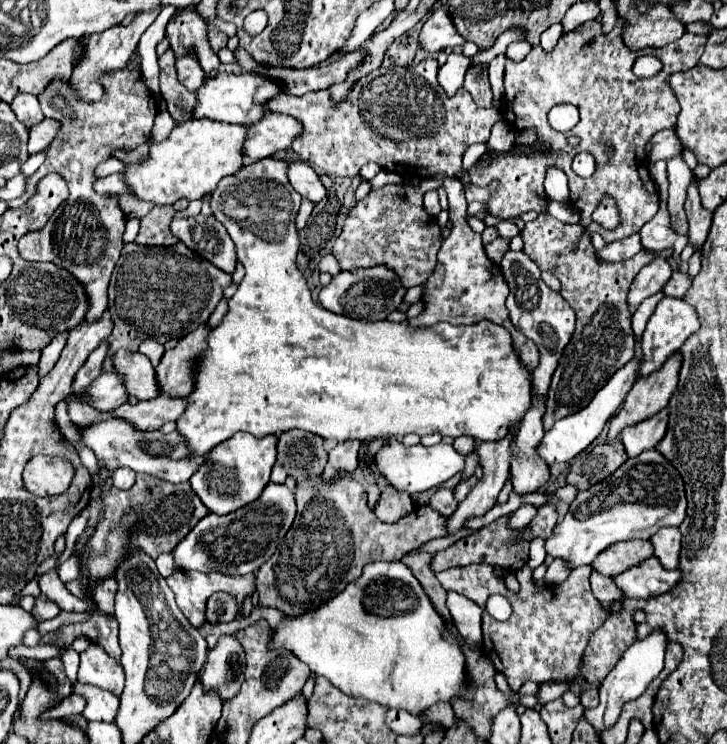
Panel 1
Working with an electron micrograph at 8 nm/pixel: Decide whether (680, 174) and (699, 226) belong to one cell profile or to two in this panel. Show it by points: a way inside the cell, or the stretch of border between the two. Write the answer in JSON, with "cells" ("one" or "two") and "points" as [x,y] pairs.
{"cells":"two","points":[[688,235],[688,222],[685,214],[684,203],[686,200],[687,188],[689,187],[689,184],[692,183]]}

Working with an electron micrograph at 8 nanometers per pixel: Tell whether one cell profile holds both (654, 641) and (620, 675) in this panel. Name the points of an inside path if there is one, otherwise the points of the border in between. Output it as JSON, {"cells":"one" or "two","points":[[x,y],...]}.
{"cells":"one","points":[[638,659]]}

